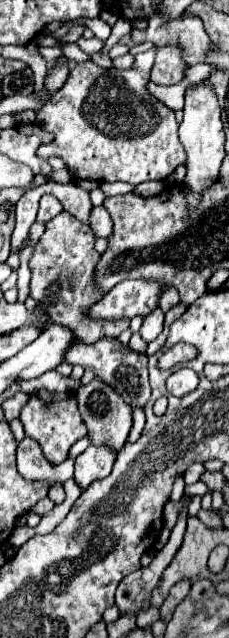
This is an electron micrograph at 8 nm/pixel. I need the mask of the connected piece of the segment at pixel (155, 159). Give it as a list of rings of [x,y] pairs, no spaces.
[[[151,47],[145,53],[139,53],[135,57],[135,65],[127,71],[119,71],[115,67],[101,69],[93,61],[75,63],[73,73],[69,73],[65,85],[51,95],[51,101],[47,101],[43,109],[37,111],[35,125],[39,125],[39,129],[45,129],[47,133],[53,133],[51,143],[39,145],[37,157],[63,159],[73,179],[107,181],[107,183],[123,181],[131,185],[167,179],[177,169],[177,165],[185,163],[185,149],[177,137],[179,123],[175,121],[173,111],[147,93],[149,71],[153,67],[155,53],[157,53],[157,47]]]

